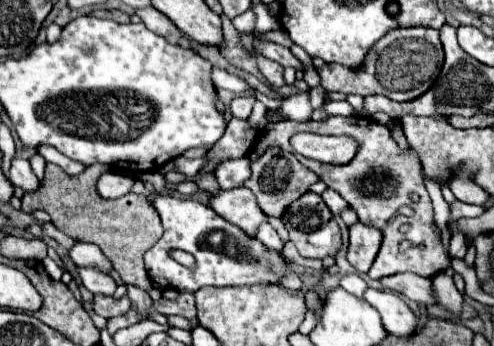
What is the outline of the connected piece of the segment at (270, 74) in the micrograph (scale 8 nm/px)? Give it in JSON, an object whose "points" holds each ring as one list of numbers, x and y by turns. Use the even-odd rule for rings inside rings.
{"points":[[253,48,252,52,254,52,254,56,256,56,258,68,260,68,260,72,264,74,264,78,266,78,272,86,276,86,276,88,284,86,284,76,282,76,282,74,284,74,284,68,282,68,278,62,272,62,272,60,264,58,262,54,258,54,256,48]]}

